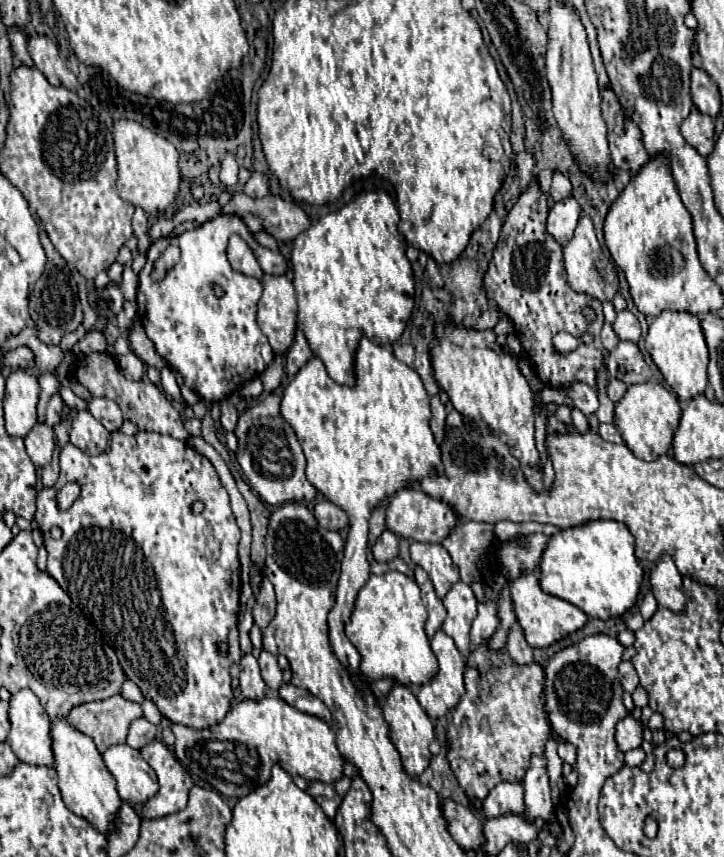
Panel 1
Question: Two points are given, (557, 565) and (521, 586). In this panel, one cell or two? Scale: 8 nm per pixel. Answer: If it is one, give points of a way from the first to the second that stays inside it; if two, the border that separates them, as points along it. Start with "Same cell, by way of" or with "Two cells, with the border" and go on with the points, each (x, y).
Two cells, with the border (538, 578), (544, 593), (572, 603), (572, 605), (584, 611), (589, 618)

